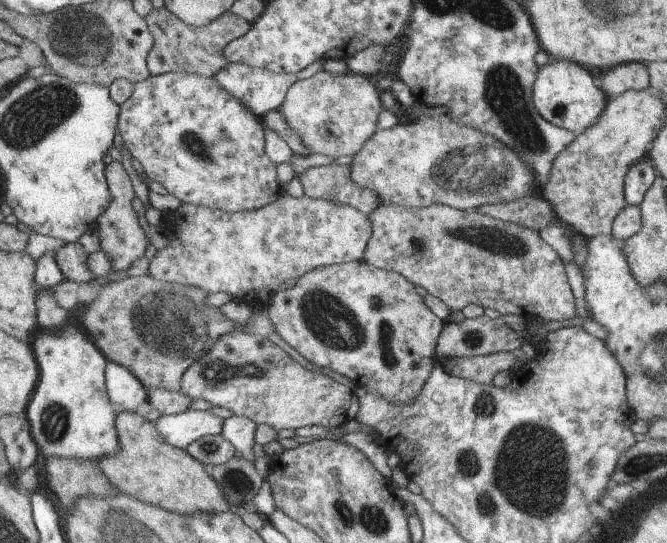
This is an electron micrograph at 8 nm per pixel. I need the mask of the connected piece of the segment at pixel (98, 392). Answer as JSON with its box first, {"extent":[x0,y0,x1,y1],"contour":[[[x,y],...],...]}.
{"extent":[25,328,122,464],"contour":[[[71,328],[37,332],[37,336],[32,340],[32,347],[41,376],[25,414],[30,420],[35,442],[45,458],[83,459],[97,464],[97,461],[119,453],[122,449],[116,424],[119,412],[110,399],[106,383],[108,358],[83,334]]]}

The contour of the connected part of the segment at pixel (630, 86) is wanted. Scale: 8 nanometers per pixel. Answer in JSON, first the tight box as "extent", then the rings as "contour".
{"extent":[601,62,649,99],"contour":[[[630,62],[601,74],[601,88],[609,99],[617,98],[625,91],[643,91],[649,85],[649,69],[644,63]]]}

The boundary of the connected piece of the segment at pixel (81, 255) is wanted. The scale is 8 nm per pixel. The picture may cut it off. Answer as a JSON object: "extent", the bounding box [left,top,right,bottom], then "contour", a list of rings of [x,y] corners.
{"extent":[56,242,101,283],"contour":[[[81,242],[67,243],[56,250],[56,261],[67,280],[91,283],[101,275],[89,266],[89,255]]]}

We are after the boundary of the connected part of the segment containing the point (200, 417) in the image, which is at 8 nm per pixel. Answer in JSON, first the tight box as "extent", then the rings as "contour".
{"extent":[155,409,224,450],"contour":[[[191,409],[178,415],[161,415],[155,423],[173,446],[187,450],[197,439],[221,433],[224,422],[223,418],[213,412]]]}

